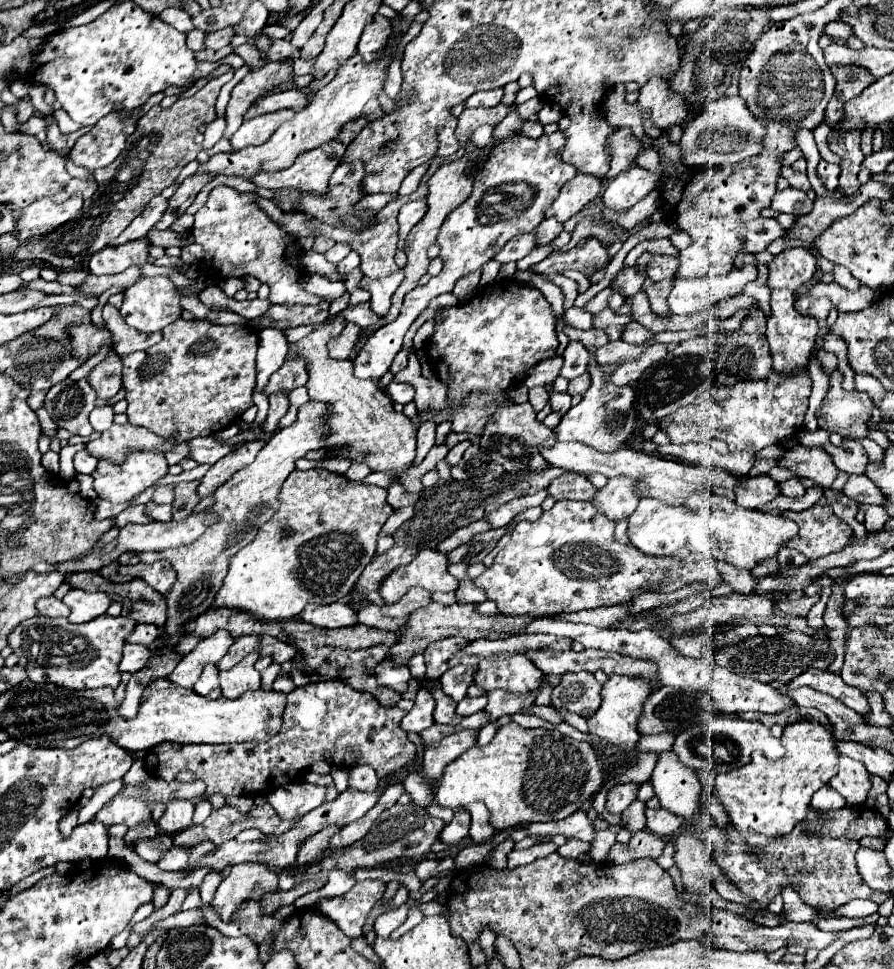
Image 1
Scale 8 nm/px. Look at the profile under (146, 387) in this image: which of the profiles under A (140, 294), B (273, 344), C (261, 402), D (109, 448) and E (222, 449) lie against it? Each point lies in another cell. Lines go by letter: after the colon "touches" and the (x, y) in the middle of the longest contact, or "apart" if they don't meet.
A: touches (170, 322)
B: touches (255, 360)
C: touches (251, 396)
D: touches (148, 429)
E: touches (199, 436)

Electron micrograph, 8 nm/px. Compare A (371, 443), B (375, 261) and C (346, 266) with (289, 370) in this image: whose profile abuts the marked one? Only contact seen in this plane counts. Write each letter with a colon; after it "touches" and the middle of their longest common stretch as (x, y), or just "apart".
A: touches (304, 363)
B: apart
C: apart

